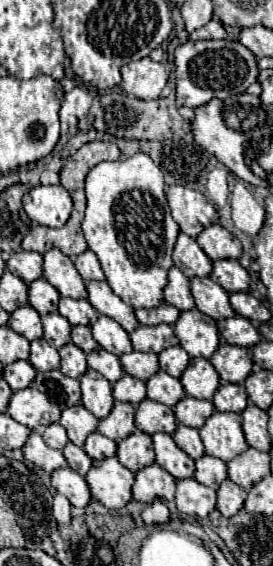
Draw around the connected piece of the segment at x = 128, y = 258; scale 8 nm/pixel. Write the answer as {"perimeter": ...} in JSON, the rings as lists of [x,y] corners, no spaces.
{"perimeter":[[[137,153],[123,161],[121,159],[103,161],[87,173],[85,195],[87,195],[87,209],[85,209],[85,219],[81,223],[81,229],[89,249],[97,255],[105,271],[105,279],[111,285],[113,293],[133,309],[137,307],[151,309],[161,305],[163,303],[161,291],[167,283],[167,271],[173,265],[171,251],[179,235],[179,225],[173,221],[171,211],[167,207],[165,181],[163,181],[161,169],[145,153]]]}

